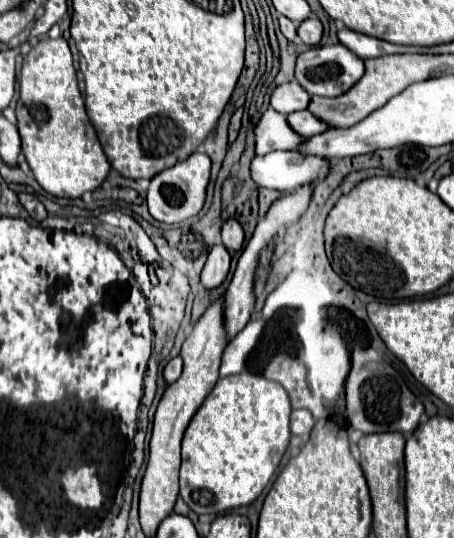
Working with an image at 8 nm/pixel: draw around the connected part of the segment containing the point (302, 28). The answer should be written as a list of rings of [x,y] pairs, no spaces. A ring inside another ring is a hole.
[[[317,17],[305,19],[305,21],[299,25],[299,37],[301,37],[301,41],[303,41],[305,45],[309,45],[309,47],[319,45],[319,41],[321,41],[321,37],[323,37],[323,25],[321,25],[321,21],[319,21]]]

